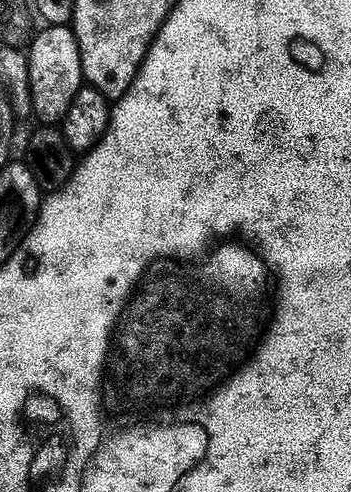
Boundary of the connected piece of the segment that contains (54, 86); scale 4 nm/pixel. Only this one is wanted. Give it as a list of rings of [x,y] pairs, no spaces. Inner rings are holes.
[[[45,25],[32,39],[26,50],[29,64],[29,86],[27,93],[32,94],[32,110],[44,124],[63,123],[66,112],[85,85],[84,69],[80,59],[80,49],[75,29],[71,25]]]

